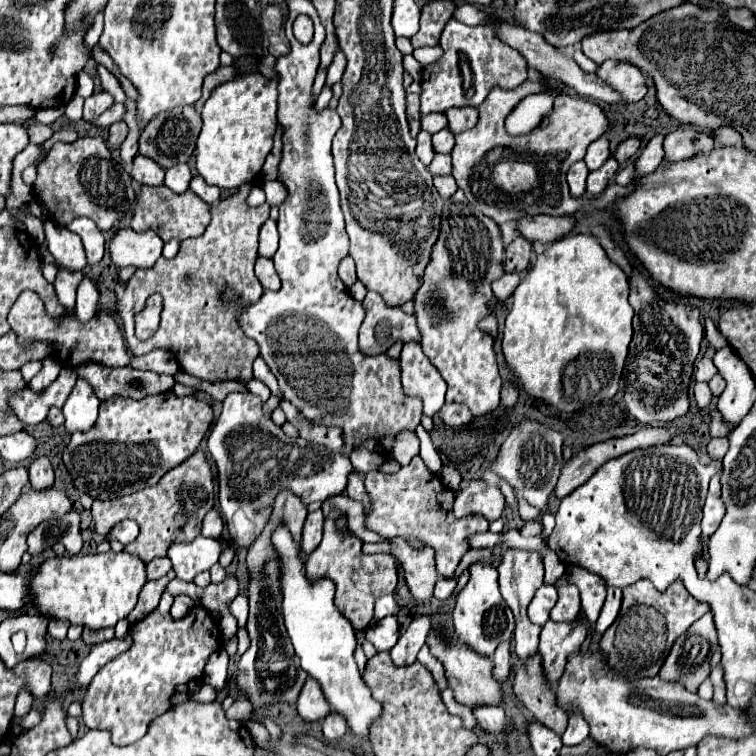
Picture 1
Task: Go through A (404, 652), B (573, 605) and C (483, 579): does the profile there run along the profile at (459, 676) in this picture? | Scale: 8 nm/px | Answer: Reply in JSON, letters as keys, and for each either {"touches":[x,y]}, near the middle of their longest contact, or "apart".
{"A":{"touches":[428,634]},"B":"apart","C":{"touches":[471,648]}}

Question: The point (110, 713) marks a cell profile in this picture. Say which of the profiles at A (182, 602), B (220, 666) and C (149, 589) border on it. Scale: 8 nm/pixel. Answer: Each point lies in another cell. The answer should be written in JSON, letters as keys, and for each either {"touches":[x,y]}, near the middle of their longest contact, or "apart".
{"A":{"touches":[182,616]},"B":{"touches":[207,659]},"C":{"touches":[143,617]}}

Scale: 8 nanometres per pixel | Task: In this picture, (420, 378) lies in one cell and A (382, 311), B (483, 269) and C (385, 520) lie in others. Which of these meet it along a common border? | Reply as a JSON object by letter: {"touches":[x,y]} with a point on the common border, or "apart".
{"A":{"touches":[412,341]},"B":{"touches":[437,370]},"C":"apart"}

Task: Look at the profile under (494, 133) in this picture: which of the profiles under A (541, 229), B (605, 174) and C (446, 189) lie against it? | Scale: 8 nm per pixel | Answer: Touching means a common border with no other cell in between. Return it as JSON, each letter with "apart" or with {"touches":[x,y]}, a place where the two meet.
{"A":{"touches":[548,214]},"B":{"touches":[601,193]},"C":{"touches":[454,181]}}

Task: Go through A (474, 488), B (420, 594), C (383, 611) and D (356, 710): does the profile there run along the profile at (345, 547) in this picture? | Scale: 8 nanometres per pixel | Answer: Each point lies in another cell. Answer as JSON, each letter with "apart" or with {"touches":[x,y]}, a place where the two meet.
{"A":"apart","B":{"touches":[375,553]},"C":{"touches":[375,603]},"D":{"touches":[333,597]}}

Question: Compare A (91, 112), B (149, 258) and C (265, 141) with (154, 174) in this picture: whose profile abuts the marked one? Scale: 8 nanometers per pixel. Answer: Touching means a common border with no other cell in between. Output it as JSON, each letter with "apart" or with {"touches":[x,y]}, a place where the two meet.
{"A":"apart","B":"apart","C":"apart"}

